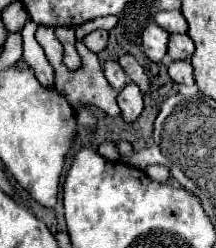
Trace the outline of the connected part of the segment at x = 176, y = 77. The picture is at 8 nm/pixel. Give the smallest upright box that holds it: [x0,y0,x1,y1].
[168,60,194,86]

